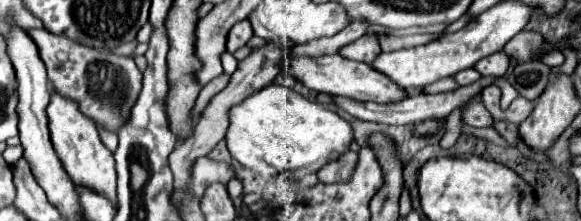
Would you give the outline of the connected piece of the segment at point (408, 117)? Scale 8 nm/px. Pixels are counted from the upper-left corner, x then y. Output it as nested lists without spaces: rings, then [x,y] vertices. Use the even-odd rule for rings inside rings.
[[[482,77],[480,81],[468,85],[468,87],[458,87],[456,91],[450,93],[438,93],[438,95],[412,95],[404,101],[398,103],[390,103],[390,105],[380,105],[380,103],[364,103],[364,101],[354,101],[348,97],[336,97],[332,95],[332,101],[336,107],[344,109],[346,113],[350,113],[356,119],[364,119],[364,121],[376,121],[376,123],[386,123],[386,125],[406,125],[406,123],[416,123],[422,119],[432,119],[432,117],[448,117],[456,107],[460,107],[464,101],[468,101],[468,97],[480,93],[486,85],[492,85],[494,77]]]

